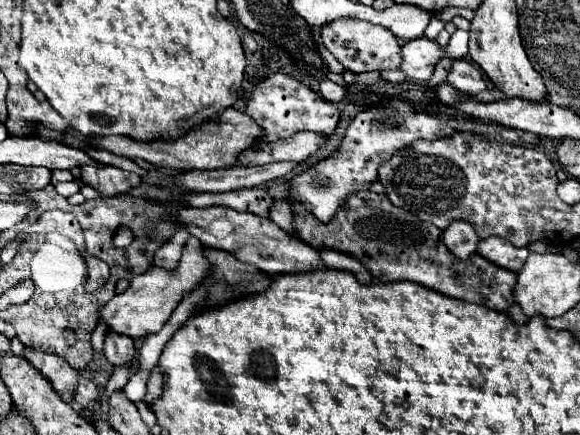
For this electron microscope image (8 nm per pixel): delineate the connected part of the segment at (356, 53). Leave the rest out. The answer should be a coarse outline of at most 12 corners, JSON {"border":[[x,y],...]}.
{"border":[[359,19],[321,27],[325,49],[353,73],[397,69],[401,43]]}

